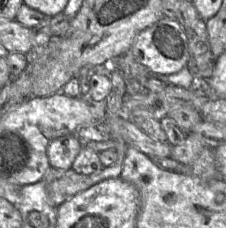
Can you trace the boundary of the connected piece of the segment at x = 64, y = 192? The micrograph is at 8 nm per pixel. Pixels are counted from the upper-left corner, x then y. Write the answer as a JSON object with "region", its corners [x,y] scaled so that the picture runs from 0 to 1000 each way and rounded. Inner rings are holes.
{"region":[[[513,618],[522,654],[522,697],[478,732],[460,732],[438,754],[403,768],[367,768],[323,741],[257,741],[221,732],[195,781],[195,811],[217,873],[235,899],[261,908],[288,882],[314,873],[336,851],[367,842],[412,811],[496,781],[531,781],[540,715],[558,662],[558,632],[544,618]]]}

